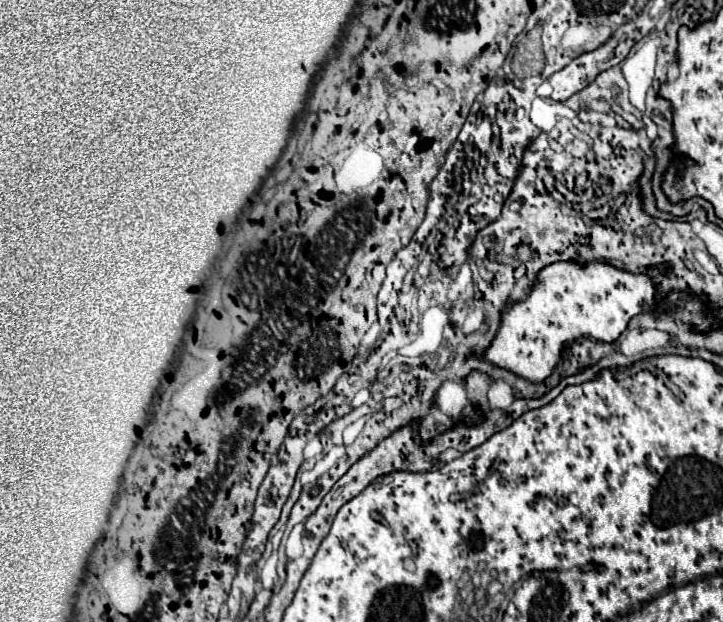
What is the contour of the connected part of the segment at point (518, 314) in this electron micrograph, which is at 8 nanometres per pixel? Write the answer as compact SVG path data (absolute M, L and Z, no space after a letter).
M576 262L550 264L540 270L540 282L536 282L532 294L528 294L520 306L506 306L502 326L484 358L530 382L542 382L550 376L562 350L572 340L590 336L602 342L612 342L626 330L628 320L634 314L668 310L688 298L688 294L676 292L668 294L664 302L656 302L654 294L656 290L652 290L652 282L648 282L644 274L628 274L600 262L590 262L588 266Z

